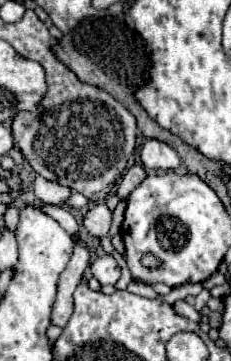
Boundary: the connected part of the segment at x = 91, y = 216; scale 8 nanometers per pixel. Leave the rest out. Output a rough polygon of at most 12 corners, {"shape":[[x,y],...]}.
{"shape":[[91,203],[83,227],[93,237],[105,237],[111,211],[105,203]]}

